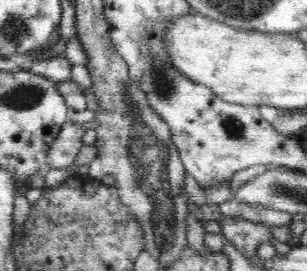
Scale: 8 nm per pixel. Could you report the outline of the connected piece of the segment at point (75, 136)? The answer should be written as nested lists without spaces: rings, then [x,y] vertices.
[[[70,118],[66,119],[64,128],[58,133],[47,156],[50,168],[70,166],[76,160],[80,148],[84,146],[82,143],[84,132],[82,125]]]

